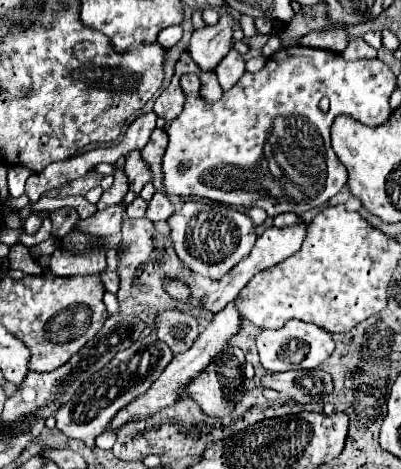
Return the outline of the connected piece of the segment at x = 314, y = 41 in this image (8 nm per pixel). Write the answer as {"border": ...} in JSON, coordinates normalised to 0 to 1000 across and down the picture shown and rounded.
{"border":[[[820,64],[805,72],[776,68],[756,81],[746,81],[751,98],[771,98],[771,102],[800,102],[800,107],[835,107],[835,111],[855,111],[865,98],[865,77],[850,64]]]}

